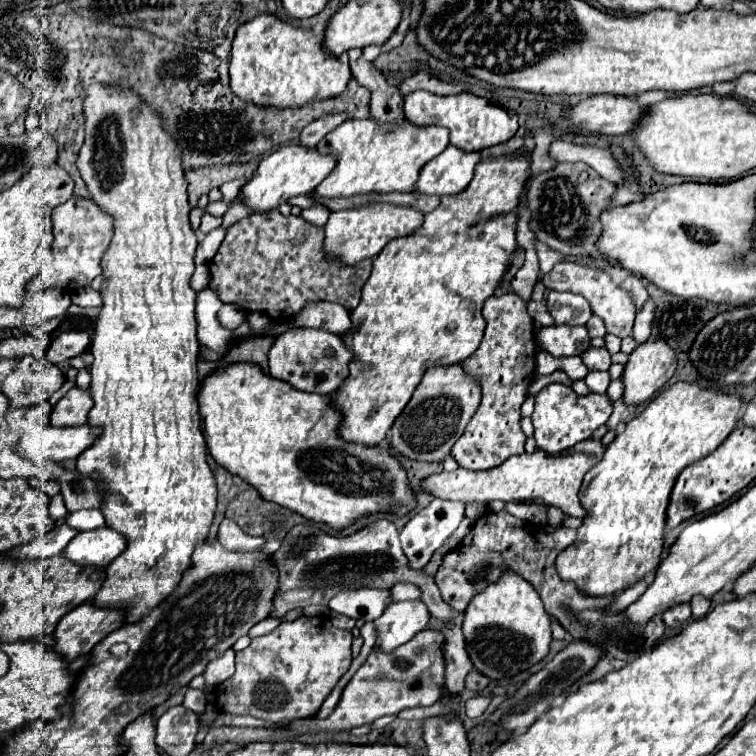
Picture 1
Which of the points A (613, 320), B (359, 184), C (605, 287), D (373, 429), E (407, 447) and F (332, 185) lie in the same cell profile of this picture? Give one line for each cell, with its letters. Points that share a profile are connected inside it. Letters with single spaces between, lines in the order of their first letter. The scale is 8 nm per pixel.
A C
B F
D
E

